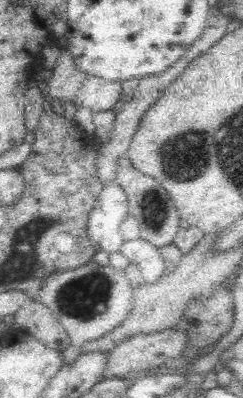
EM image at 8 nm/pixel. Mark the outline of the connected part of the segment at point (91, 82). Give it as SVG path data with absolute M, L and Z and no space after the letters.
M88 76L82 88L75 94L76 108L86 107L94 113L111 110L122 98L122 83Z

